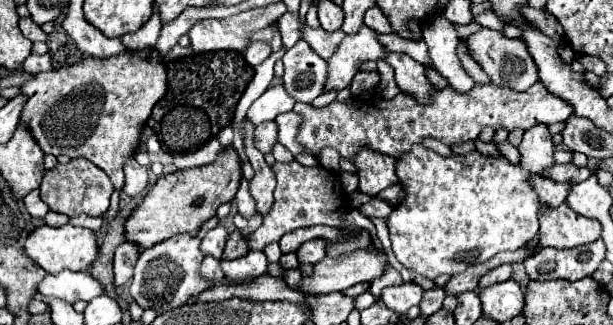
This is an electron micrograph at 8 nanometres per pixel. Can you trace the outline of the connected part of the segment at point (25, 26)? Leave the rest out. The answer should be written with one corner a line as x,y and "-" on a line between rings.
21,17
19,19
19,29
31,41
47,41
47,35
41,31
41,27
37,23
33,23
29,17

